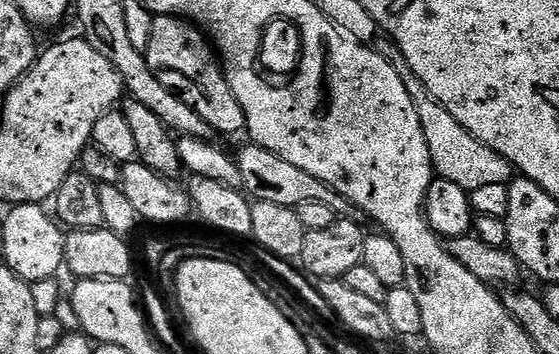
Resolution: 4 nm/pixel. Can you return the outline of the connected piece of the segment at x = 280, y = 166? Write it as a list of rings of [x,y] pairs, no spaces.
[[[247,144],[239,154],[236,154],[236,161],[240,168],[241,187],[251,199],[267,202],[268,204],[284,204],[297,208],[305,202],[316,204],[328,204],[335,216],[342,220],[354,220],[359,217],[360,211],[340,192],[336,192],[324,180],[316,180],[316,176],[304,172],[304,168],[296,168],[296,164],[288,164],[276,152],[268,152],[268,148]]]

